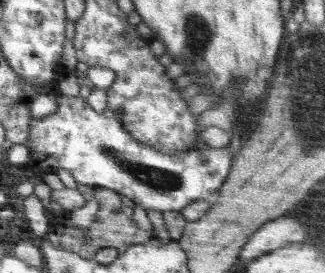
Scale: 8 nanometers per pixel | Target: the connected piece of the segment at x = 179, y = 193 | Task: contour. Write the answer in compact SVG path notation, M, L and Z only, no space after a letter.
M57 94L57 101L58 108L52 115L42 119L30 115L30 131L28 139L24 141L24 146L30 150L30 157L20 168L30 170L39 176L42 173L58 173L59 169L66 169L78 183L112 189L124 197L129 197L142 209L160 213L181 211L192 201L208 199L215 195L231 173L233 153L229 147L210 148L202 144L192 147L186 153L168 155L167 152L159 151L158 148L135 139L120 119L121 110L116 111L116 114L97 113L80 94L78 96Z

